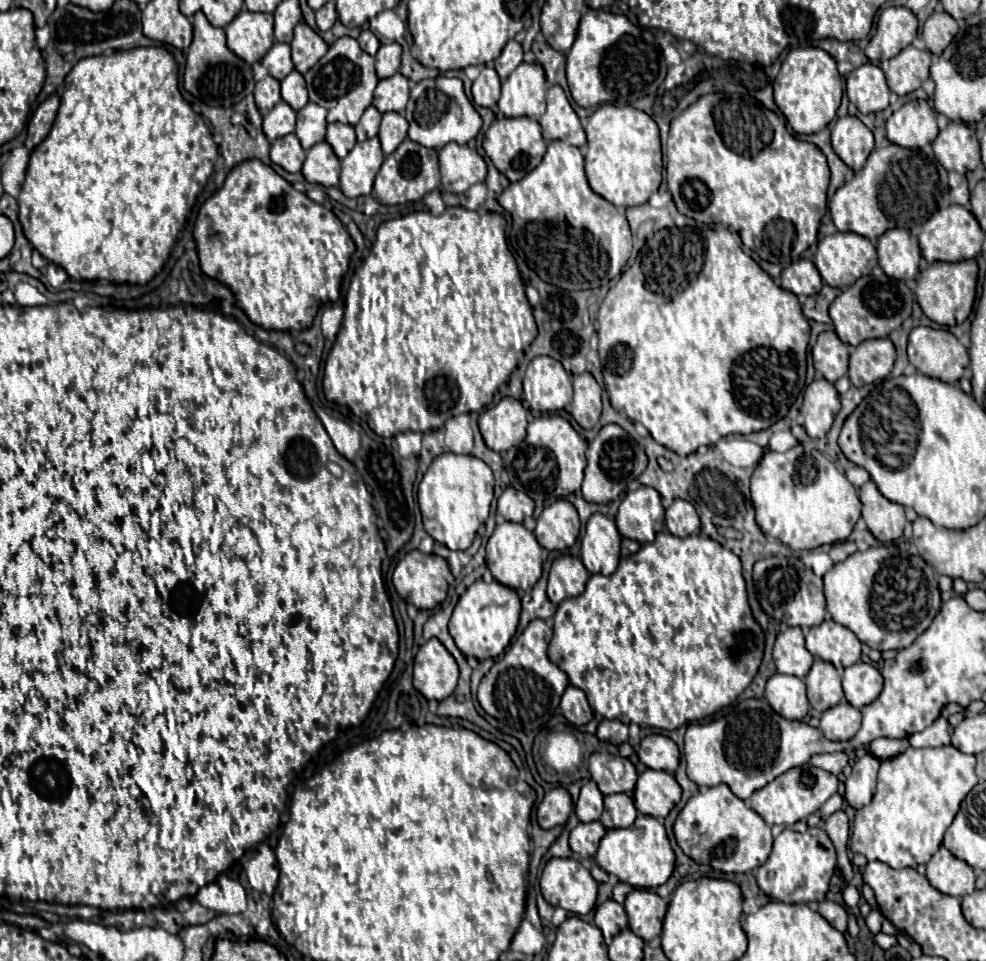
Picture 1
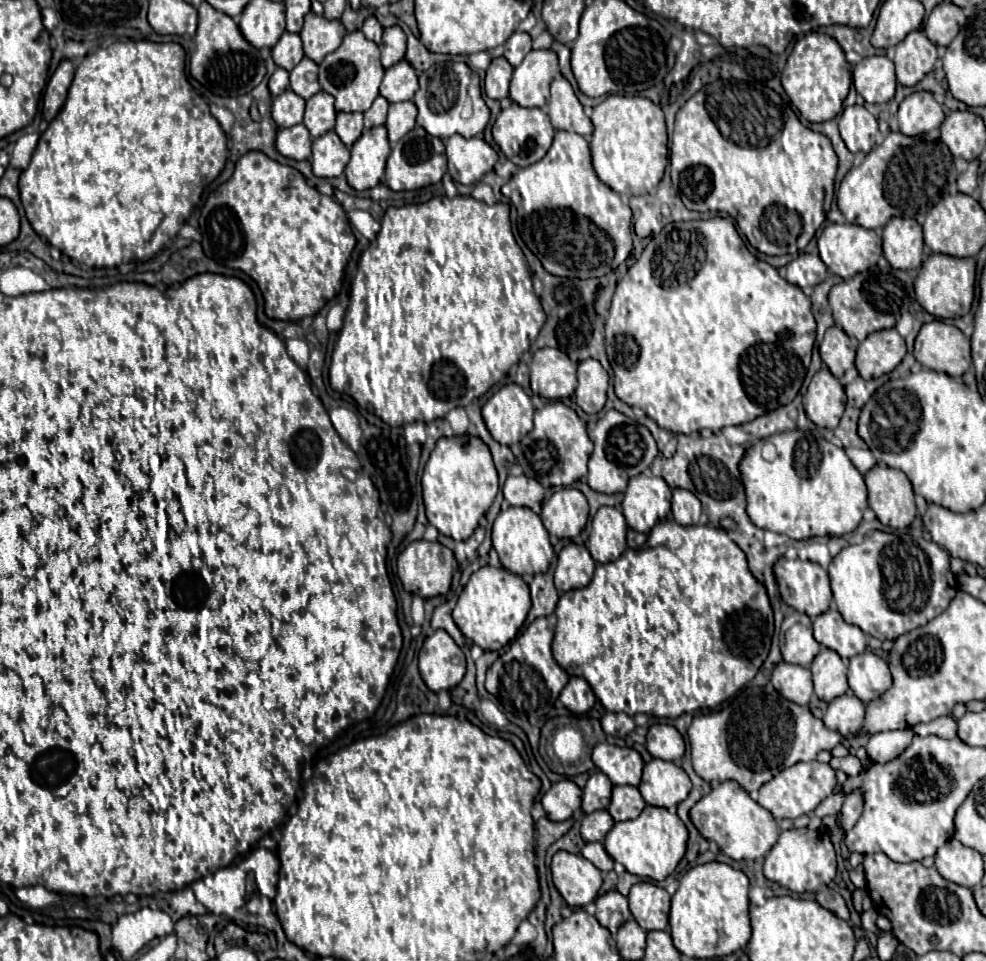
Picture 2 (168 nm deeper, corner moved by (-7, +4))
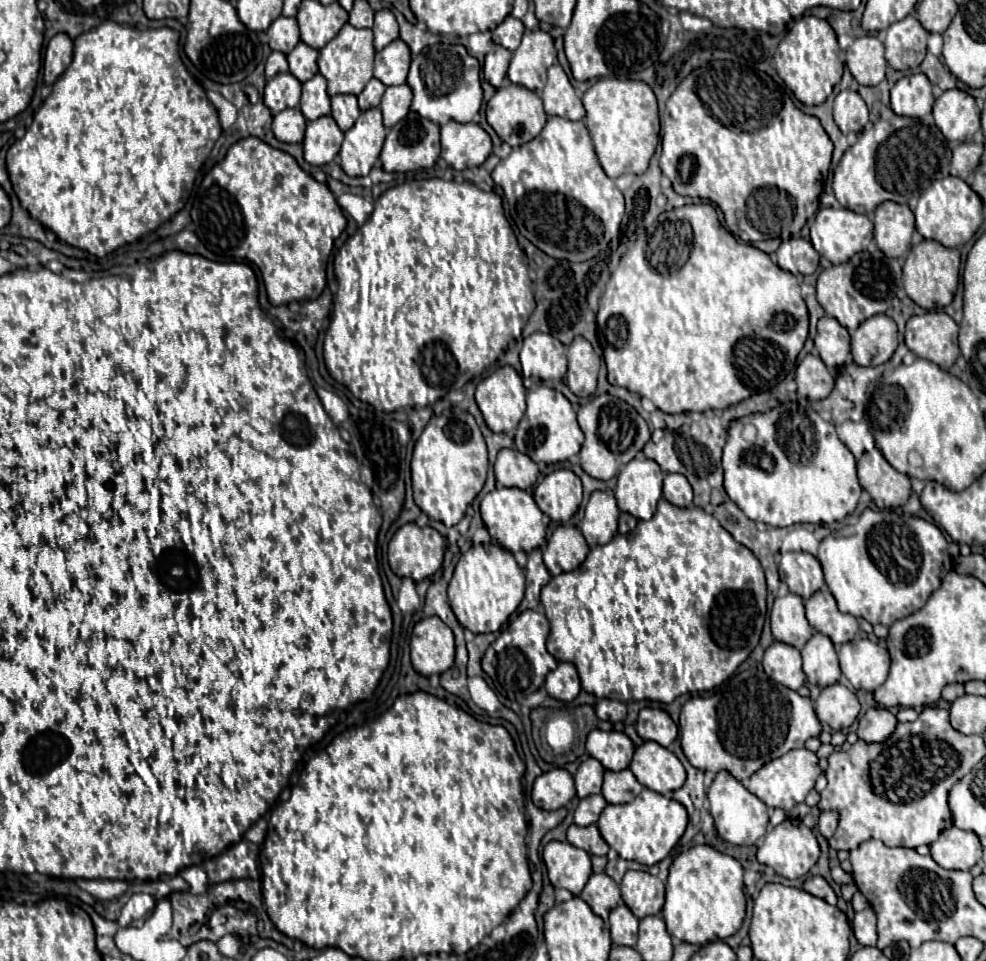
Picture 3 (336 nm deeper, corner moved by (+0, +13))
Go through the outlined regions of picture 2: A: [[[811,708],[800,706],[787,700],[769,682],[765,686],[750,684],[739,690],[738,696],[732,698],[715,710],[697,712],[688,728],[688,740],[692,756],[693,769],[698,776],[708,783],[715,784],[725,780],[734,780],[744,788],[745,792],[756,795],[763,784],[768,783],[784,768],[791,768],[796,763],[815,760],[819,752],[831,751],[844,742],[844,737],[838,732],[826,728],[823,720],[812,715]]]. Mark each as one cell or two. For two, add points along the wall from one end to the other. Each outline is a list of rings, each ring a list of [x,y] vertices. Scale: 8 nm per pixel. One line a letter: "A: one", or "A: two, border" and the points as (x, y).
A: one

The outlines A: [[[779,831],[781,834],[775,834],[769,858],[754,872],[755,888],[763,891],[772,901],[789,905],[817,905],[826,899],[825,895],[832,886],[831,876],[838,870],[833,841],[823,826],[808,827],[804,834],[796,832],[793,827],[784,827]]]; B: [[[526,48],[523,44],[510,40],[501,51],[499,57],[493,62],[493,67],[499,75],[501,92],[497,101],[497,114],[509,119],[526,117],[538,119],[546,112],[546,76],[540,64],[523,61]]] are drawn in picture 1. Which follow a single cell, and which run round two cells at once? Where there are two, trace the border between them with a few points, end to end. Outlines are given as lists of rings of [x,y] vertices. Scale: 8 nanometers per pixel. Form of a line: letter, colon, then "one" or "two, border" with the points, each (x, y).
A: one
B: two, border (523, 61), (511, 73), (501, 84)

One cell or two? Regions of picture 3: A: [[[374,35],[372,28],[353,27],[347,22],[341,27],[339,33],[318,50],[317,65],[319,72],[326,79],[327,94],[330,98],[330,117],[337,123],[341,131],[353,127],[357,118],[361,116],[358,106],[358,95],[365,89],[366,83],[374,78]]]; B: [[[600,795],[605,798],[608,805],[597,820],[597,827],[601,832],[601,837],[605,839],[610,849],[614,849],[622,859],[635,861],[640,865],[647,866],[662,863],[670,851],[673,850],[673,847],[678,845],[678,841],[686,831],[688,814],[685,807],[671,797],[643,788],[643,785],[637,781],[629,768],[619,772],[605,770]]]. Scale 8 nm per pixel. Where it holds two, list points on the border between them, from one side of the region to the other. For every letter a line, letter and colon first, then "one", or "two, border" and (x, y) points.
A: two, border (357, 96), (355, 94), (339, 93), (334, 94), (330, 98)
B: two, border (644, 788), (628, 802), (608, 804)

